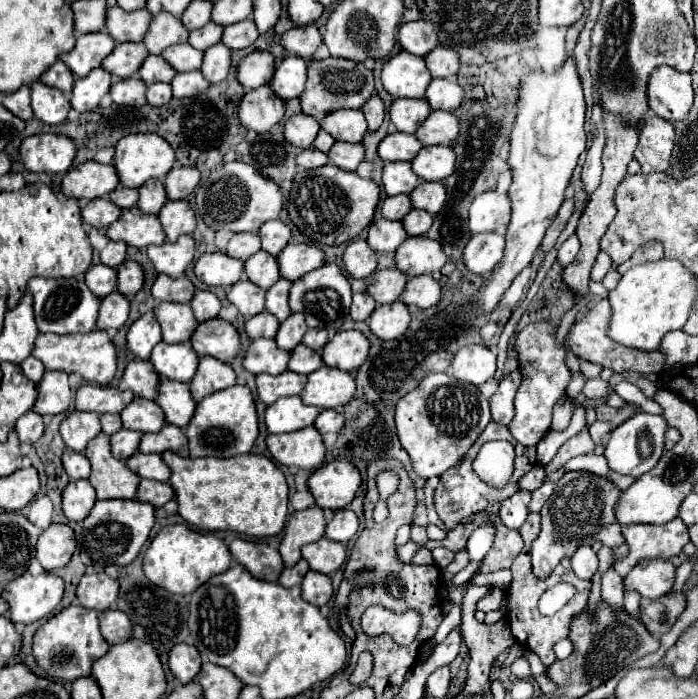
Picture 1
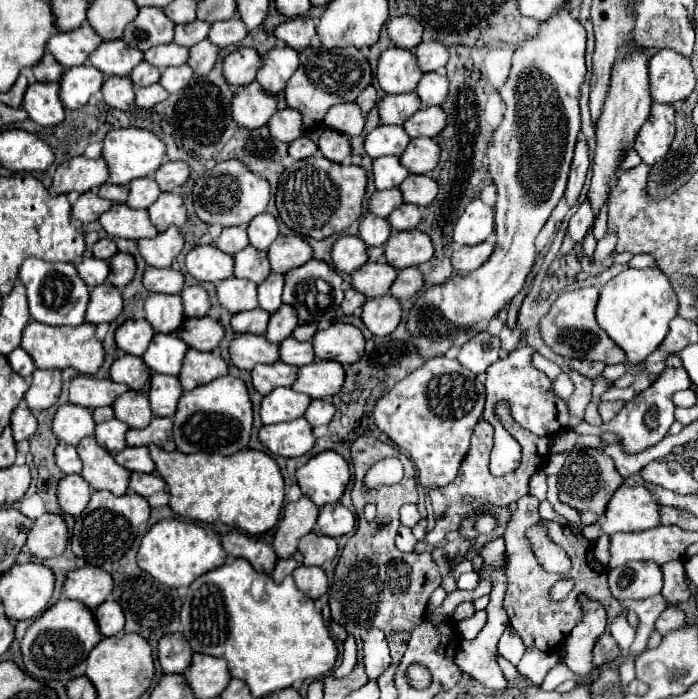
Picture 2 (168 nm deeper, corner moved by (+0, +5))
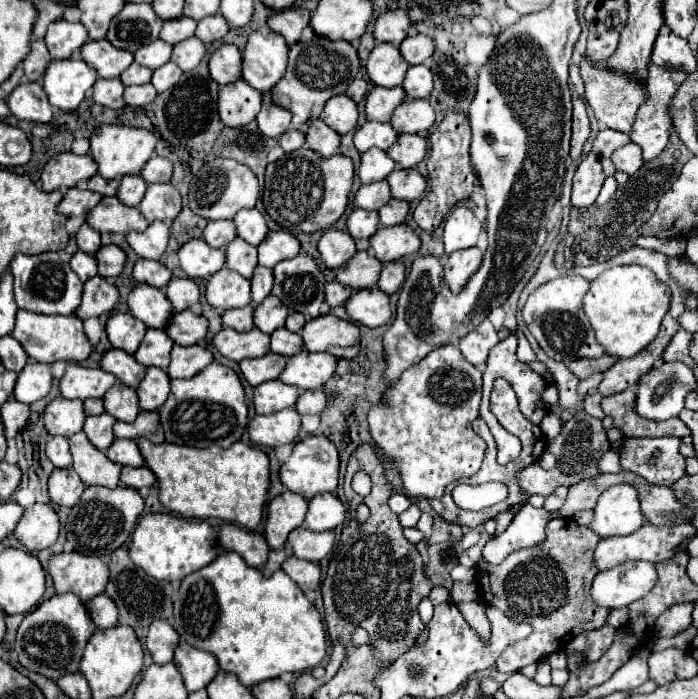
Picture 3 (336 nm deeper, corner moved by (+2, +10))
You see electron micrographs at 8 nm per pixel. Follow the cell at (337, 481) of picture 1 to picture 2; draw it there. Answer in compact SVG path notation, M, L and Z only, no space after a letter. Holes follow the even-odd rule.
M321 452L297 470L297 484L317 506L339 502L349 484L349 464L337 452Z

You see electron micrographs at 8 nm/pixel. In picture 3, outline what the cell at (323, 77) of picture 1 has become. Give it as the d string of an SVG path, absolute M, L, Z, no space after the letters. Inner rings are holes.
M313 37L307 43L295 43L289 47L289 65L285 77L271 89L273 103L291 111L291 125L299 131L307 131L313 121L319 119L323 105L329 97L345 93L349 83L359 75L359 57L351 43L331 41L323 37Z

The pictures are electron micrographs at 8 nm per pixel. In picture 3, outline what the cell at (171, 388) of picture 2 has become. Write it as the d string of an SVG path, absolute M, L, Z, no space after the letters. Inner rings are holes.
M149 367L143 381L137 387L139 407L145 411L157 411L169 395L169 383L171 379L163 369Z

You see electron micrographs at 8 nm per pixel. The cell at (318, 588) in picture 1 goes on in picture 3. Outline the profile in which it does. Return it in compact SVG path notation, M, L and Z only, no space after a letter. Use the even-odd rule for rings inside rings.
M289 557L281 569L299 585L299 589L303 593L307 591L315 591L319 587L319 581L321 581L321 569L317 563L313 561L303 561L303 559L297 559L297 557Z

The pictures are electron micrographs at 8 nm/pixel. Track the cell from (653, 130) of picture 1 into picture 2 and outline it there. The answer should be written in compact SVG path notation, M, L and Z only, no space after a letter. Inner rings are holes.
M653 104L649 120L637 134L635 150L645 164L655 164L661 160L673 142L675 136L675 112L671 104Z

